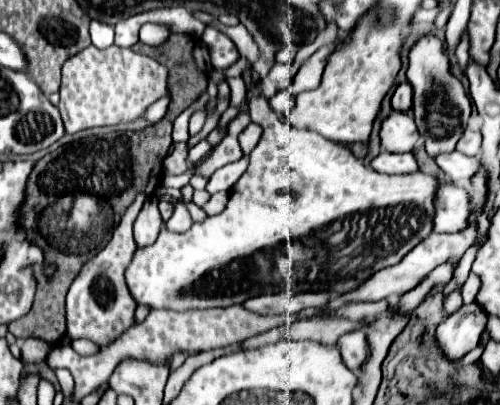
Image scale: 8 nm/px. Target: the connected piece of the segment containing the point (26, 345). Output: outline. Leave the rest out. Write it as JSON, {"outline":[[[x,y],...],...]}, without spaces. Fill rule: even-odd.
{"outline":[[[27,338],[21,346],[21,360],[24,363],[39,363],[42,360],[45,360],[45,357],[52,350],[52,346],[46,343],[44,340],[39,338]],[[38,356],[42,358],[38,359]]]}

